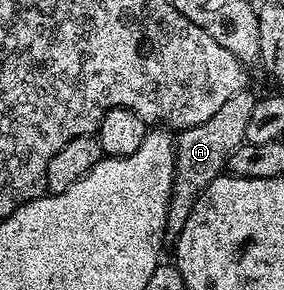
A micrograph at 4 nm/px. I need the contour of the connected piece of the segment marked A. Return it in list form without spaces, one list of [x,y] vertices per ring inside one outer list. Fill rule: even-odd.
[[[245,89],[234,93],[214,117],[202,121],[202,125],[194,125],[179,132],[176,140],[176,172],[172,182],[172,201],[168,205],[167,234],[175,237],[182,233],[182,225],[186,225],[186,217],[190,217],[190,209],[194,209],[196,198],[218,178],[225,174],[228,158],[238,145],[244,143],[246,125],[250,125],[250,117],[254,113],[257,96],[251,95],[251,90]]]

